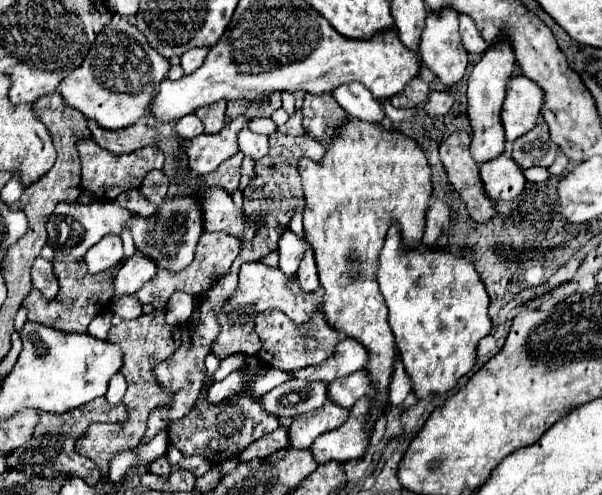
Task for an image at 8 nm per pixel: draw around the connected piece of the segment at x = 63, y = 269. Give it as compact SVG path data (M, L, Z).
M54 261L54 271L60 281L60 293L54 301L46 301L38 289L32 289L28 297L24 299L24 307L28 309L28 319L64 333L86 333L88 323L102 311L108 309L110 297L112 297L112 279L120 265L110 267L104 273L92 275L86 269L86 263L64 263L64 261Z

